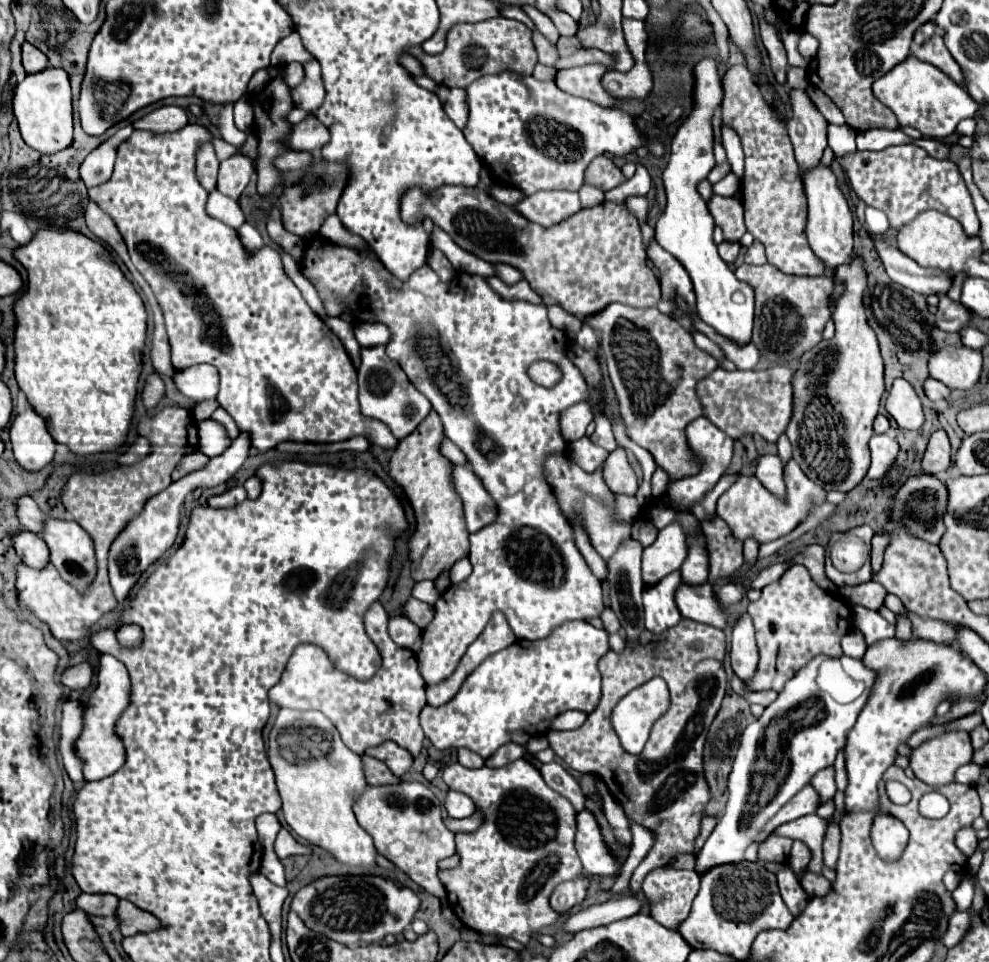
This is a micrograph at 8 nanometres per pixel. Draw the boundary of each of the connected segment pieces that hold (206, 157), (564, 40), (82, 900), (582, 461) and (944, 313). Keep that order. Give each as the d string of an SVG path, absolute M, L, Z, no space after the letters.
M211 142L201 144L197 150L197 180L199 184L211 192L217 186L217 170L219 170L219 160L215 156L215 148Z
M561 36L557 42L557 48L559 55L566 56L571 55L581 48L581 43L576 37L564 37Z
M81 892L77 896L77 908L91 914L91 916L115 916L115 908L119 898L111 896L111 894L103 894L103 896L95 896L95 894L85 894Z
M583 436L583 438L579 438L579 440L575 440L575 442L569 444L569 456L585 472L593 474L597 468L603 466L603 462L607 460L609 452L605 448L593 444L589 440L589 436Z
M941 294L939 298L941 298L941 302L939 302L937 314L935 314L937 326L947 332L959 332L963 326L967 326L967 318L971 318L967 308L959 306L959 302L951 302L945 294Z

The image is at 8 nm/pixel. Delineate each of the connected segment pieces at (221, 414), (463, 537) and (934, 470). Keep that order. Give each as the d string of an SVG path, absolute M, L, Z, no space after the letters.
M217 408L217 410L213 412L211 420L219 422L221 426L225 426L225 430L227 430L227 434L229 434L229 438L231 438L231 440L235 440L235 438L239 436L239 430L237 430L237 426L235 426L233 418L231 418L231 416L229 416L229 414L227 414L223 408Z
M431 412L413 434L397 444L389 462L389 476L403 490L415 512L415 532L407 542L411 578L415 582L439 578L443 572L449 572L459 558L465 558L469 550L463 504L451 486L451 462L439 454L439 444L443 438L443 424L439 416Z
M937 430L931 436L921 466L925 474L939 474L951 466L951 446L945 430Z

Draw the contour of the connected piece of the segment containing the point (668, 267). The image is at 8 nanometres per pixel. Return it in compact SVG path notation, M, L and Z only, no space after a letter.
M651 242L649 258L661 274L663 298L675 300L675 294L679 294L685 298L689 306L695 306L695 292L691 286L691 278L687 270L683 270L683 264L679 264L679 260L673 258L667 250L663 250L657 242Z

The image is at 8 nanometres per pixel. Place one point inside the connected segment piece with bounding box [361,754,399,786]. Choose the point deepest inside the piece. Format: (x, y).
(376, 772)

